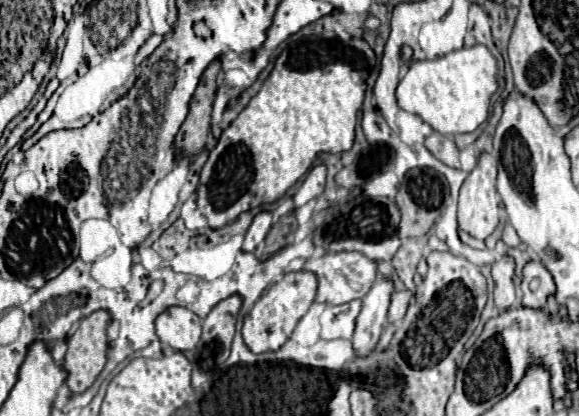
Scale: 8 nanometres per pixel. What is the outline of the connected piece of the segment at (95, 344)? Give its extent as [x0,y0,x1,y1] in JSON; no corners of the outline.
[63,310,111,394]

